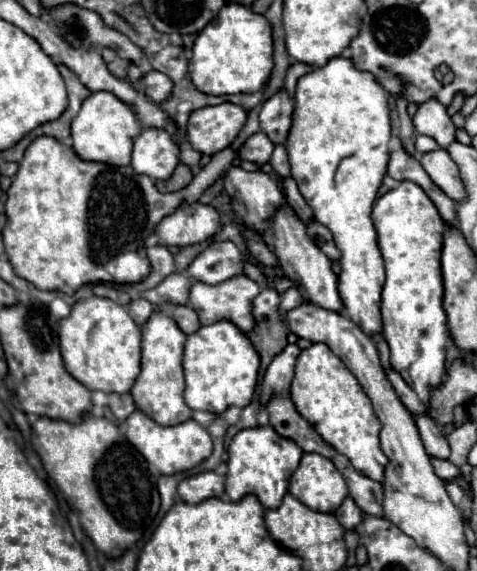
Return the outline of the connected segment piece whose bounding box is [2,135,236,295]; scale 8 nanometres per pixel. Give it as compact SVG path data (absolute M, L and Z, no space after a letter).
M42 135L36 137L20 161L20 169L8 189L5 215L8 217L2 237L8 261L16 275L34 283L44 291L62 291L74 295L74 291L86 283L116 281L116 283L138 283L150 273L144 241L154 233L154 227L170 215L180 201L194 203L200 195L230 169L236 153L226 147L216 153L212 161L194 177L194 181L176 193L160 193L148 175L138 175L128 167L114 167L108 163L94 163L78 159L72 147L62 145L58 139Z

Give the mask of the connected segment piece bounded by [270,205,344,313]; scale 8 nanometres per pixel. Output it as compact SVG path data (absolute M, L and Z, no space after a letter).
M284 205L276 213L274 223L270 227L270 239L272 239L272 245L274 245L282 271L298 287L304 301L318 303L320 307L326 307L328 311L340 313L344 307L342 307L342 299L338 295L338 277L332 271L332 261L312 243L312 239L306 233L306 225L298 219L298 215L288 205Z

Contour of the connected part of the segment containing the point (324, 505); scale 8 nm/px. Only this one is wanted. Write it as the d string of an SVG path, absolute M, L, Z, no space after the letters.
M304 453L290 477L290 493L314 511L334 513L348 495L340 471L318 453Z

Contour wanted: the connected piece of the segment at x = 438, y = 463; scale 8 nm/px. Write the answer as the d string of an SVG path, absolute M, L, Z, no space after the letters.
M432 457L432 465L434 465L436 475L438 475L442 481L446 481L446 483L454 483L454 481L458 481L458 473L460 473L460 469L458 469L456 465L452 465L450 461L434 459L434 457Z

